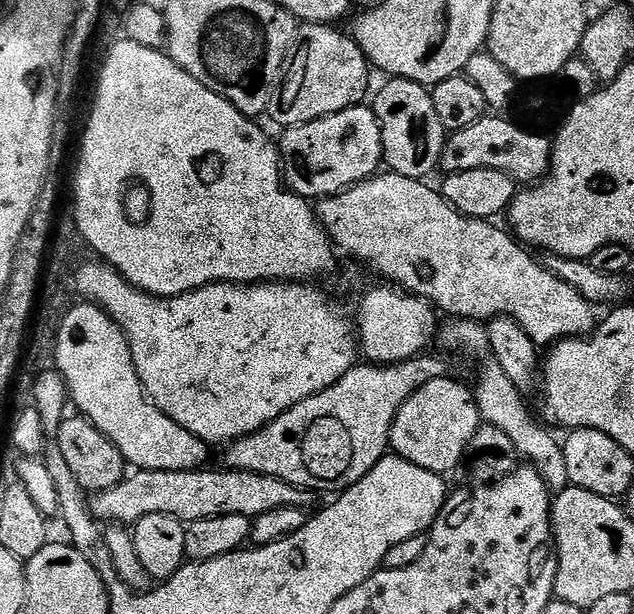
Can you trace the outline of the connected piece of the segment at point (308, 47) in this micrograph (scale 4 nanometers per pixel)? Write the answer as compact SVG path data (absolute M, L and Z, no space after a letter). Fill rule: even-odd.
M298 24L293 48L287 58L287 64L283 70L283 80L279 85L279 96L270 103L268 116L274 117L281 127L288 127L311 123L315 119L335 115L353 105L360 105L366 100L364 97L365 92L369 89L369 73L371 74L369 60L350 34L348 37L347 34L340 33L332 24Z

